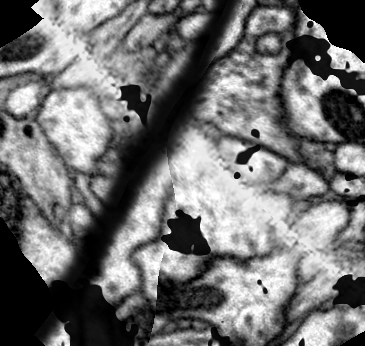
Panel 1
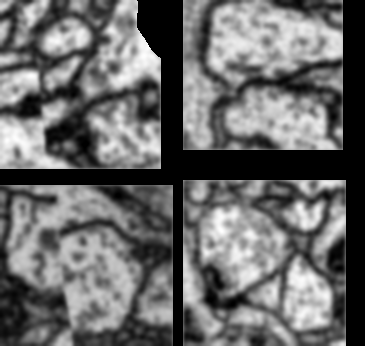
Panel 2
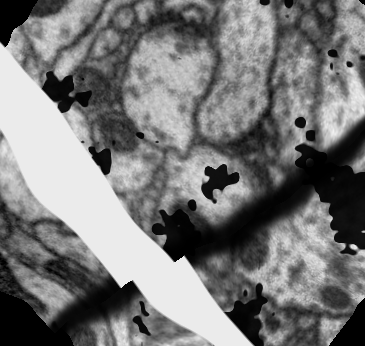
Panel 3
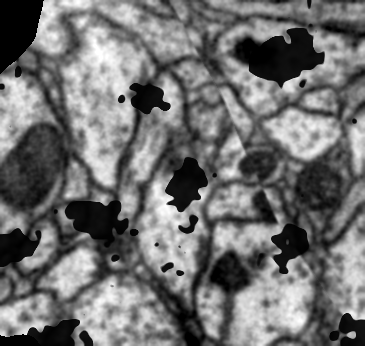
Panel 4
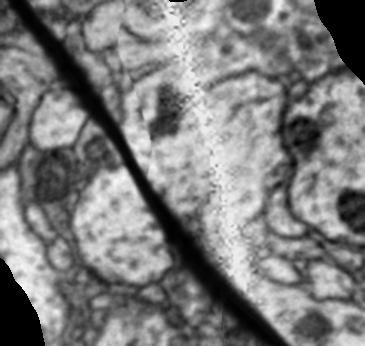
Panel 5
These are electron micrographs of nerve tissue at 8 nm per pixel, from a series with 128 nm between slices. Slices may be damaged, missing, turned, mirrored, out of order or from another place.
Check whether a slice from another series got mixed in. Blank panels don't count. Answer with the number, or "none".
none

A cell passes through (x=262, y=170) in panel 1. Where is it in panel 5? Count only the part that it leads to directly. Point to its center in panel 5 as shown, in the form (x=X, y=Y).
(x=281, y=270)

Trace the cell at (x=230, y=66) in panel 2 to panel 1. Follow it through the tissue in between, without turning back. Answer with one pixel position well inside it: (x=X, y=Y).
(x=216, y=212)

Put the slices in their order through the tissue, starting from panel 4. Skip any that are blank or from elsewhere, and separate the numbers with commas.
4, 2, 5, 3, 1

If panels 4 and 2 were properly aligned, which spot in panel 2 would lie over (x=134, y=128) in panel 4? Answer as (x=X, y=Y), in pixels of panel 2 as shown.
(x=284, y=68)

